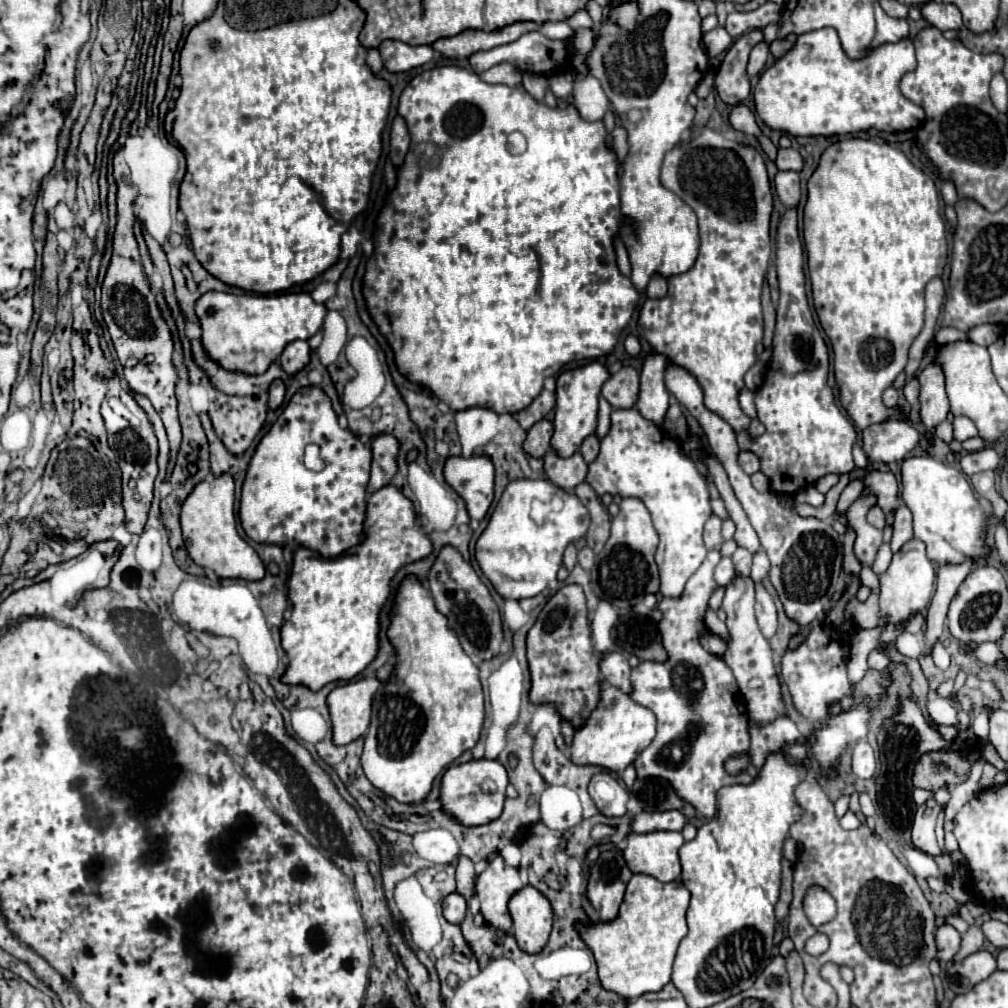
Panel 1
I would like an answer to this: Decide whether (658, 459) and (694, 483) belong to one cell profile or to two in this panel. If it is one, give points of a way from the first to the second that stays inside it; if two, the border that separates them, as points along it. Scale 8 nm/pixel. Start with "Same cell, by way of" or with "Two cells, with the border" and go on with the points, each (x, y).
Same cell, by way of (676, 471)

